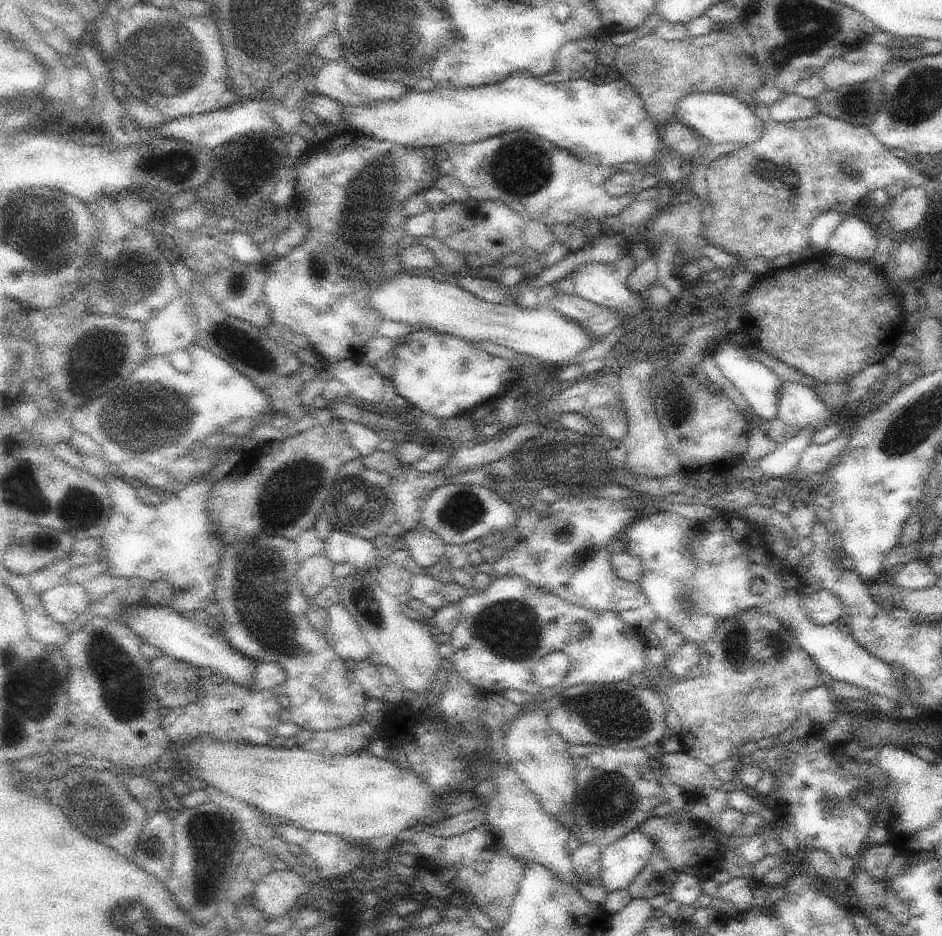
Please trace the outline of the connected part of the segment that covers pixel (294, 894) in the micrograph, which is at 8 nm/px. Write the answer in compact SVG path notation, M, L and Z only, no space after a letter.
M272 868L256 885L251 901L259 911L274 919L286 914L309 887L300 875Z

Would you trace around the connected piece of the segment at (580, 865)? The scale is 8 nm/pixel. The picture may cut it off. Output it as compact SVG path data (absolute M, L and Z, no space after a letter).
M581 843L571 854L572 866L580 883L600 886L601 848L597 844Z

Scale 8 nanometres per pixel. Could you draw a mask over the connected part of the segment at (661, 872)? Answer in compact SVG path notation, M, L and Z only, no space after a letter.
M656 845L648 864L627 890L632 898L650 900L656 894L666 894L671 898L670 888L675 880L675 870L667 863L663 852Z

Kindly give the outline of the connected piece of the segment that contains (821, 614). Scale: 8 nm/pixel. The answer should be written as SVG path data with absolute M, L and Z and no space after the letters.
M824 587L818 592L806 595L803 607L809 619L821 625L829 625L846 614L844 601Z

